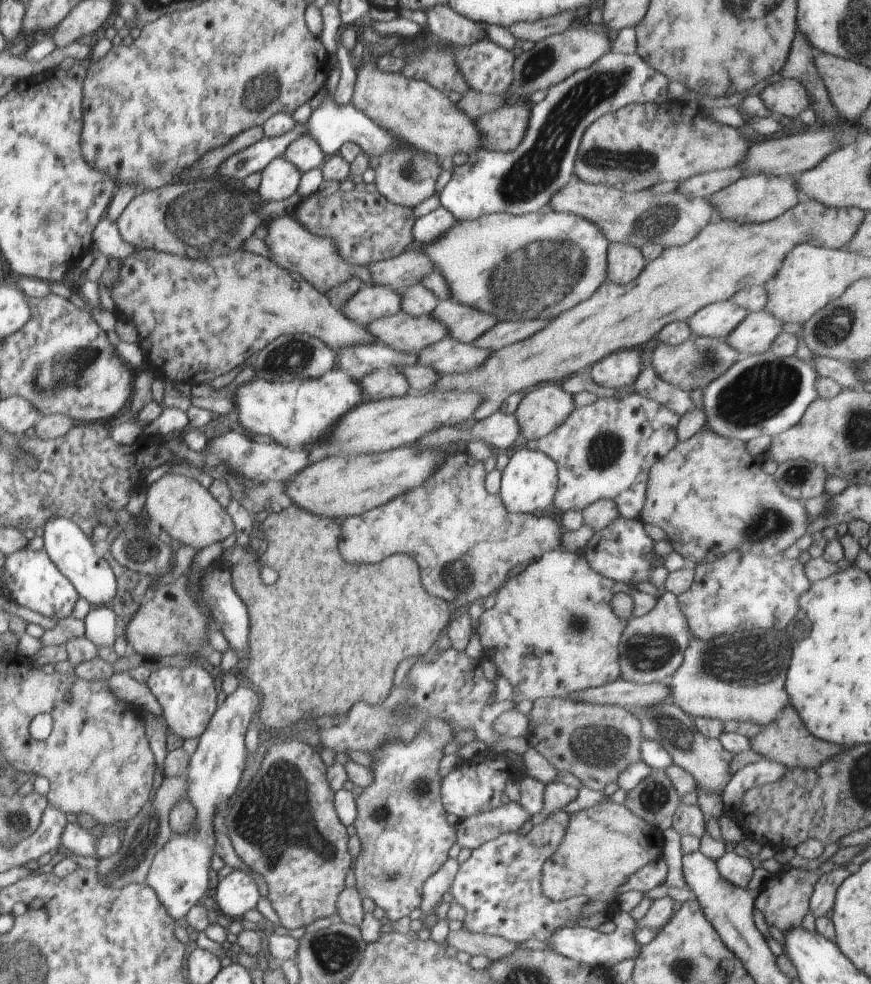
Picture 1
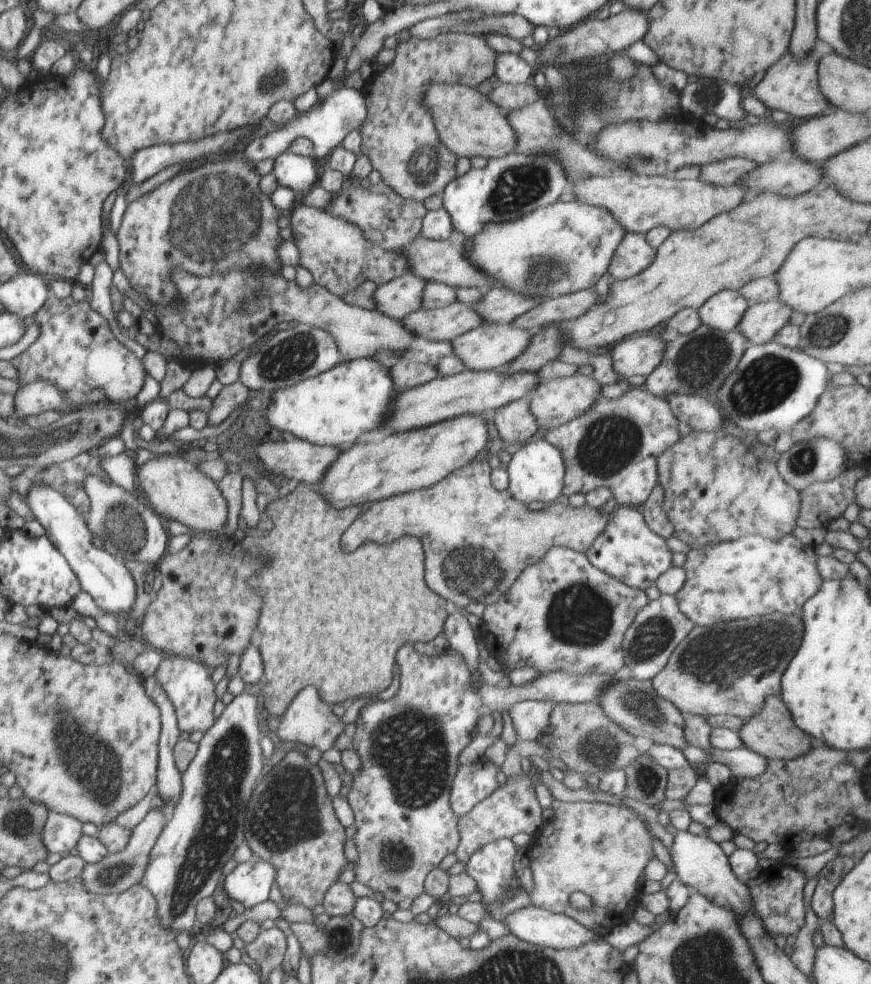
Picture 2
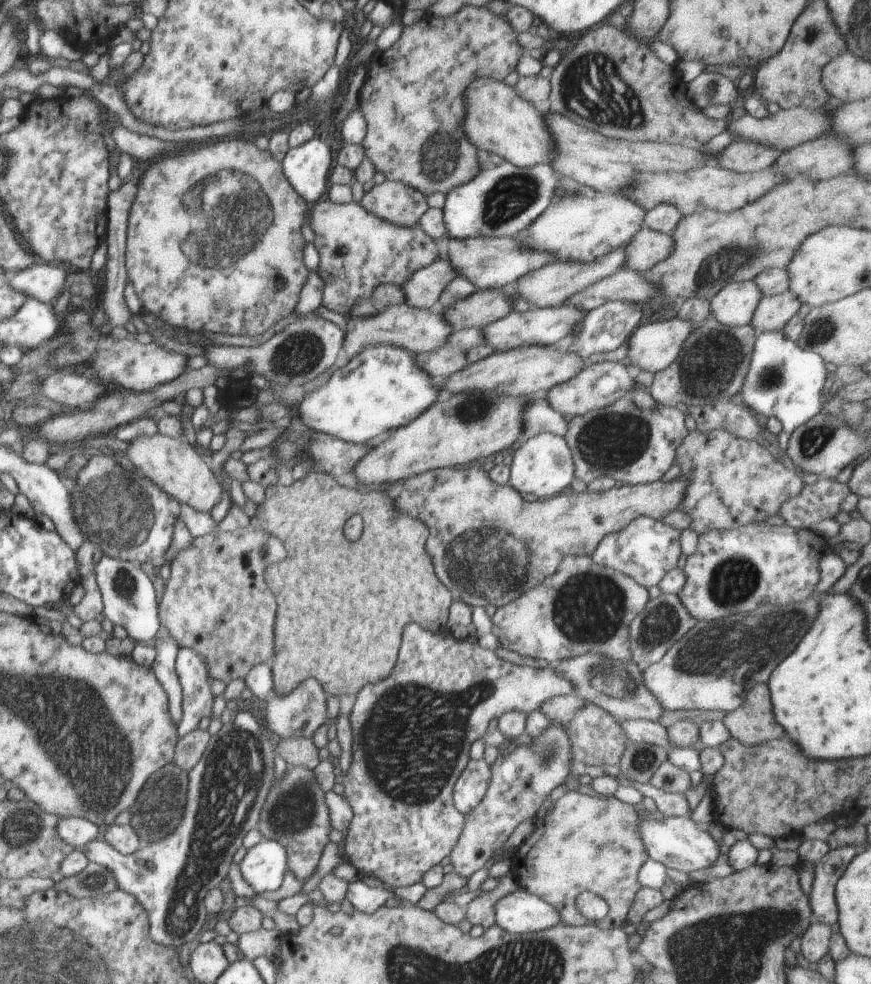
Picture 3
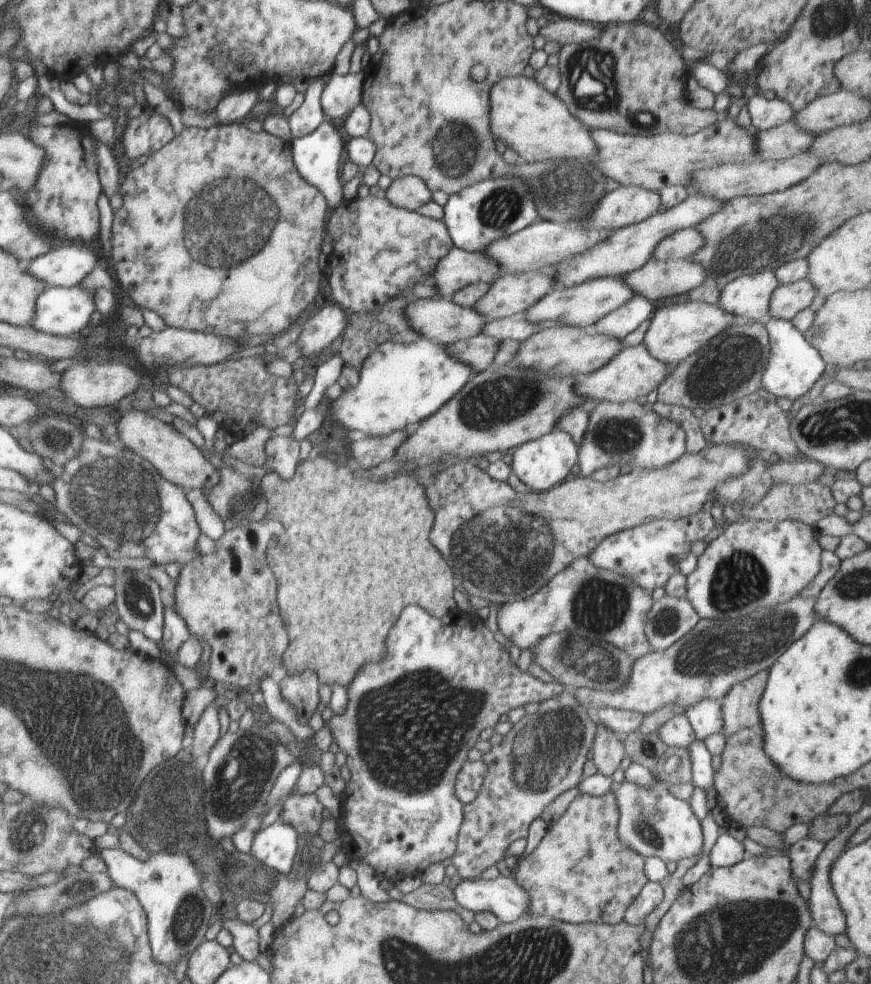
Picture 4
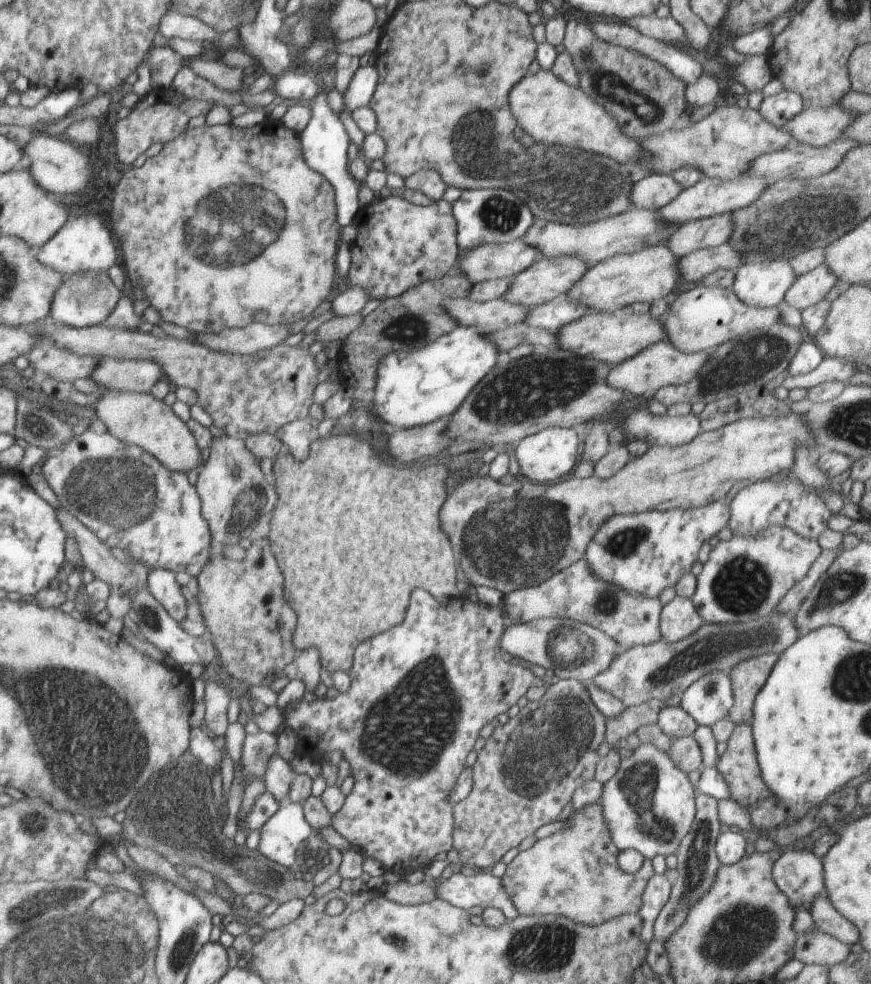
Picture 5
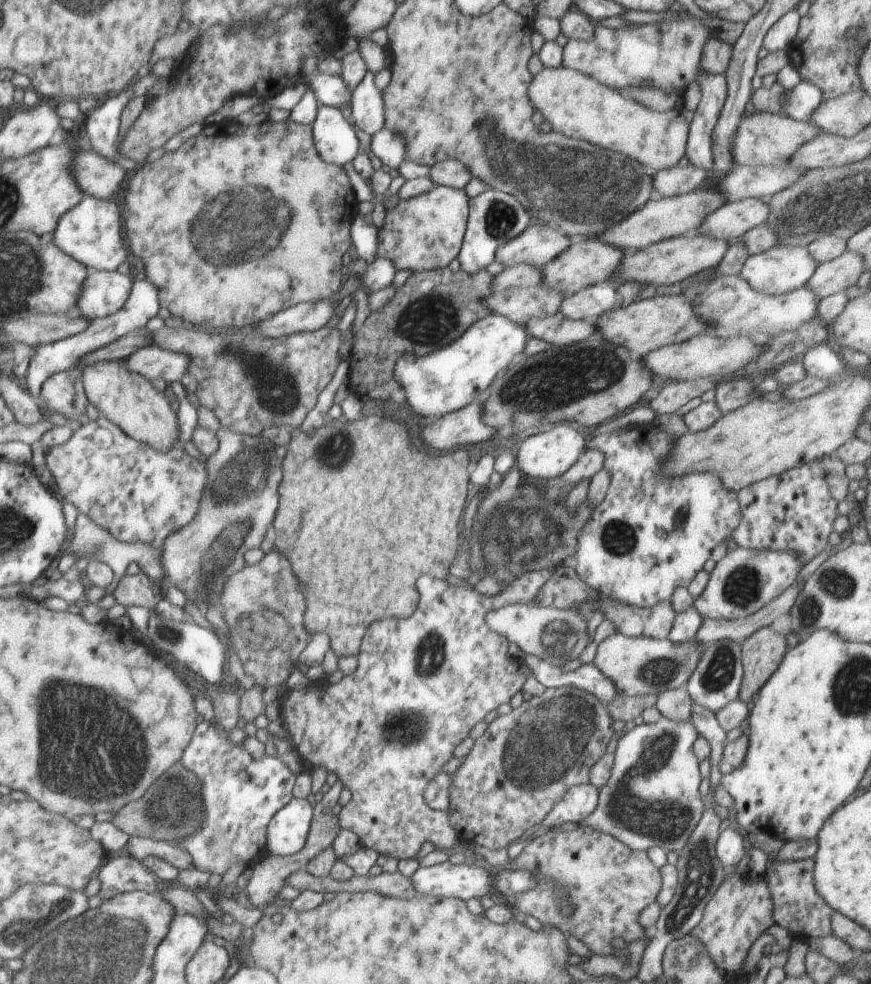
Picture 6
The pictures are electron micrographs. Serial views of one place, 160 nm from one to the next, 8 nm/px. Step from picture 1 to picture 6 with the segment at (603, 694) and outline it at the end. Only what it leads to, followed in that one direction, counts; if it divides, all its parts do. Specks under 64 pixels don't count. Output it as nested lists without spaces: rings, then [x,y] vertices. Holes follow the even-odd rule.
[[[420,576],[418,580],[418,594],[420,594],[420,602],[416,612],[406,618],[406,620],[380,620],[380,622],[372,623],[368,627],[368,632],[361,640],[359,653],[357,654],[357,669],[350,675],[342,677],[340,682],[331,684],[325,682],[315,682],[305,690],[287,690],[279,701],[279,716],[282,718],[284,728],[288,728],[288,736],[286,740],[294,752],[299,754],[299,761],[305,766],[306,771],[311,771],[314,767],[324,767],[327,772],[336,772],[341,780],[344,788],[350,790],[352,794],[351,805],[343,808],[337,815],[339,818],[339,828],[352,831],[359,838],[362,846],[374,849],[376,852],[386,856],[392,856],[396,860],[414,860],[422,850],[422,846],[434,844],[436,848],[452,848],[456,844],[458,838],[457,831],[452,826],[452,817],[450,811],[439,811],[427,805],[424,798],[425,790],[431,783],[431,780],[438,776],[442,771],[441,768],[454,757],[452,752],[456,750],[456,746],[460,744],[470,734],[470,730],[482,721],[484,716],[492,710],[496,710],[502,704],[508,704],[514,694],[522,692],[522,686],[528,676],[530,676],[531,668],[524,660],[515,659],[508,654],[508,640],[503,636],[497,635],[488,625],[485,616],[489,612],[494,612],[504,605],[512,604],[512,602],[522,602],[522,592],[524,590],[512,590],[505,588],[500,596],[487,597],[482,596],[475,588],[456,587],[447,581],[430,578],[430,576]]]

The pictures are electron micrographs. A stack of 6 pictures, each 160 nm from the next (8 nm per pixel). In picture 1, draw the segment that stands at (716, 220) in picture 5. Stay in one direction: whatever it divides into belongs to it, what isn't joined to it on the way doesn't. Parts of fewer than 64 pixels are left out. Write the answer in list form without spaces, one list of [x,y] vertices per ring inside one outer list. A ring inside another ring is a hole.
[[[610,243],[607,254],[607,278],[610,282],[629,284],[643,272],[645,264],[645,258],[637,246]]]

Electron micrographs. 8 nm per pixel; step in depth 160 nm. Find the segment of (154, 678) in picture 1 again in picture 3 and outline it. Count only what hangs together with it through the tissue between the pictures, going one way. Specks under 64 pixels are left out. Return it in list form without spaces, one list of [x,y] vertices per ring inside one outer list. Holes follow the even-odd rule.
[[[188,647],[180,648],[175,669],[183,694],[183,713],[177,726],[177,734],[182,738],[198,729],[202,718],[213,718],[212,703],[215,697],[210,688],[207,663],[199,653]]]

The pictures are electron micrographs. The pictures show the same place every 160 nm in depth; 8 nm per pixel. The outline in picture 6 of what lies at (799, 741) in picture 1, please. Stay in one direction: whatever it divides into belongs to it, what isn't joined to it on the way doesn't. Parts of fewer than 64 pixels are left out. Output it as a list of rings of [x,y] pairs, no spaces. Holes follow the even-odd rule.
[[[759,629],[741,643],[743,679],[739,700],[746,704],[766,684],[770,675],[780,666],[788,650],[785,636],[770,630]]]

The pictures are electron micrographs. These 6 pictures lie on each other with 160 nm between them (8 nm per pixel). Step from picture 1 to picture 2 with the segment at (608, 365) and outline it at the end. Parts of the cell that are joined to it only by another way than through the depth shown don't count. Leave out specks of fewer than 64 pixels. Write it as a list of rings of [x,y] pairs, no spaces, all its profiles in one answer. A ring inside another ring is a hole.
[[[649,332],[636,333],[609,349],[612,366],[625,379],[636,374],[647,377],[660,364],[666,343]]]

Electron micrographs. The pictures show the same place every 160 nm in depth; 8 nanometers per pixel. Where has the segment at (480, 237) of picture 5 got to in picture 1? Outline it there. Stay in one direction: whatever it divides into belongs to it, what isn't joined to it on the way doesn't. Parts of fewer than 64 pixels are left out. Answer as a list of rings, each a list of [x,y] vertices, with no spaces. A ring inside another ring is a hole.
[[[607,52],[589,68],[550,86],[546,98],[531,105],[526,136],[514,152],[474,150],[466,164],[451,165],[452,178],[440,192],[441,206],[459,222],[493,213],[521,216],[542,211],[572,179],[586,128],[604,114],[632,104],[666,102],[670,82],[635,53]]]

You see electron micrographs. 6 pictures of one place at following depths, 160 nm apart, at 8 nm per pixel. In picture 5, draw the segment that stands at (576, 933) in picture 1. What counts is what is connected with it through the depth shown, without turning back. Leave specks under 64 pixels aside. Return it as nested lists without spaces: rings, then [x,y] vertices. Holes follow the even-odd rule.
[[[456,868],[448,880],[439,879],[437,898],[467,911],[474,906],[500,909],[506,920],[512,920],[519,915],[519,911],[501,880],[490,870],[479,870],[478,874],[463,876]]]

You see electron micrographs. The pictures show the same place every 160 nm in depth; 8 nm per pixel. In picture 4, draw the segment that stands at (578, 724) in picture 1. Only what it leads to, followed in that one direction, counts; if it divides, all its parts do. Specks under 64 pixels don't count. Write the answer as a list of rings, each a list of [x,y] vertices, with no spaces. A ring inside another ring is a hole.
[[[602,724],[598,725],[590,749],[590,758],[594,760],[597,772],[612,777],[625,756],[625,743],[621,735]]]

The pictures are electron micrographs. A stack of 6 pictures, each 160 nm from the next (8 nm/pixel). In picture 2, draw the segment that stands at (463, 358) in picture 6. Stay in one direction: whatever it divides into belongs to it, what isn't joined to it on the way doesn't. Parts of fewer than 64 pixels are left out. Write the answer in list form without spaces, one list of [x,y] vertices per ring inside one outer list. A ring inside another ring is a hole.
[[[370,357],[354,359],[288,388],[272,389],[271,404],[264,414],[267,424],[315,445],[350,448],[361,434],[381,426],[395,403],[390,368],[380,368],[380,364]]]

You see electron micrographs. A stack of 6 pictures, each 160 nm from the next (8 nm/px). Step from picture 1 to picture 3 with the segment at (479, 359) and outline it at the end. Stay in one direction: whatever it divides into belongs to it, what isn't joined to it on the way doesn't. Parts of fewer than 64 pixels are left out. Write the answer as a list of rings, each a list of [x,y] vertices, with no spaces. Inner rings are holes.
[[[562,304],[560,308],[532,306],[528,312],[508,313],[504,318],[492,322],[481,329],[485,344],[492,347],[494,353],[510,351],[527,345],[544,347],[556,346],[558,340],[562,340],[568,334],[573,334],[573,328],[580,326],[585,317],[585,312],[576,308],[575,305]]]

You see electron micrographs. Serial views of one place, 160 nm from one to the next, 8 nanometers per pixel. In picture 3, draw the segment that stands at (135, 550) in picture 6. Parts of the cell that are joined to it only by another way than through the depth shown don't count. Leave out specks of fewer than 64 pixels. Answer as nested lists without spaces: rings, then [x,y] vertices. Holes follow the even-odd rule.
[[[163,631],[154,640],[156,656],[151,669],[162,688],[167,692],[169,715],[173,724],[178,726],[183,713],[183,694],[175,669],[175,660],[180,646],[172,637],[164,633]]]

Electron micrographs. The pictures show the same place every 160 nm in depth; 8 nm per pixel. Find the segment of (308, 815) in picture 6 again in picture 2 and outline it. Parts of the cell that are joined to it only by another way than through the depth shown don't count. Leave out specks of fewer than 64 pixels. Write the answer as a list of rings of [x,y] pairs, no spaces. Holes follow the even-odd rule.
[[[253,854],[248,861],[237,864],[232,872],[225,876],[224,890],[231,900],[240,902],[247,909],[256,906],[256,904],[260,904],[260,902],[264,902],[264,900],[268,900],[268,894],[270,894],[270,889],[274,881],[275,868],[272,864],[263,861]]]

